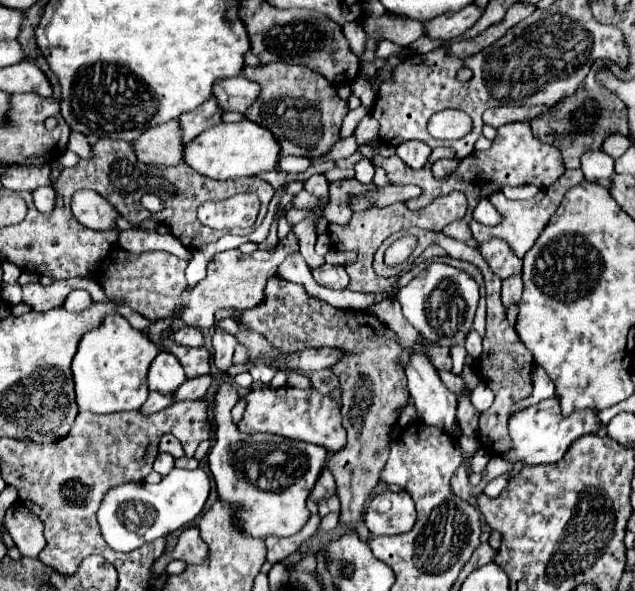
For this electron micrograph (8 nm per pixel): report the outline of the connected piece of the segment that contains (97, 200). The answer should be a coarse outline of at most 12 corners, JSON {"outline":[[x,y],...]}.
{"outline":[[89,189],[73,193],[71,209],[89,229],[111,229],[119,215]]}

